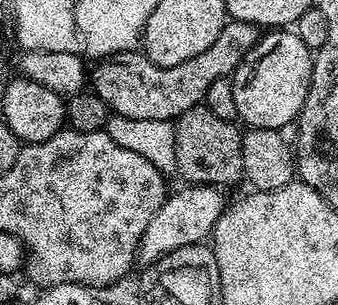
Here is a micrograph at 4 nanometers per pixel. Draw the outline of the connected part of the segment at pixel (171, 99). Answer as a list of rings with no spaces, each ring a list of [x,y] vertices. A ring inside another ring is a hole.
[[[227,20],[226,26],[216,35],[216,43],[176,67],[159,67],[146,57],[145,52],[131,51],[101,58],[92,69],[92,92],[104,99],[111,114],[128,119],[160,119],[175,122],[184,111],[203,104],[208,95],[208,87],[216,79],[224,79],[233,74],[235,67],[256,47],[260,36],[259,26],[243,21]]]

